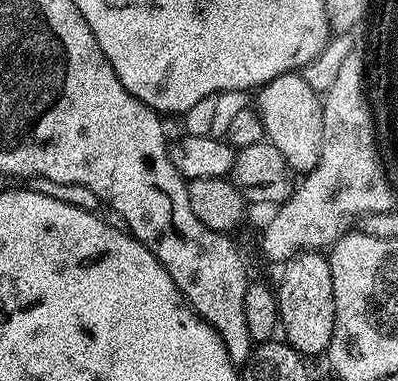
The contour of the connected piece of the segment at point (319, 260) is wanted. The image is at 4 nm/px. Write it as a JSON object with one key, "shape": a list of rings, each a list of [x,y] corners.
{"shape":[[[304,249],[285,260],[280,269],[281,284],[276,284],[275,290],[284,342],[302,357],[324,356],[328,352],[331,333],[335,329],[335,293],[331,285],[328,258],[320,250]]]}

